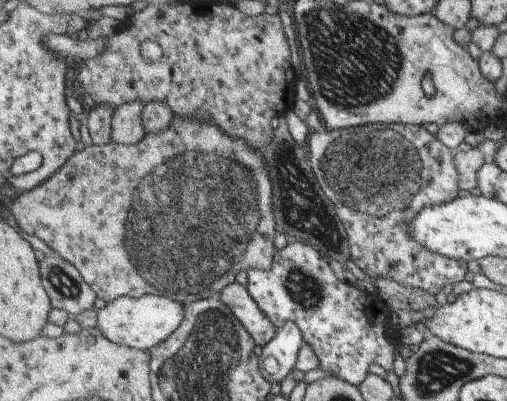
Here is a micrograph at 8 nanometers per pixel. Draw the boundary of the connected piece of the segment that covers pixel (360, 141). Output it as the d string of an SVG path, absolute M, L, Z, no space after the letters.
M368 124L363 127L359 126L356 128L342 128L339 130L327 130L325 133L312 133L309 137L309 152L310 161L313 169L315 169L315 175L321 183L321 187L325 189L325 193L331 197L331 201L335 203L335 207L339 209L338 217L341 219L343 226L348 234L350 240L350 249L352 251L352 261L358 266L363 272L367 273L371 277L372 282L379 285L390 278L391 280L402 282L407 286L415 286L417 288L426 290L433 296L439 289L449 290L451 286L461 283L461 281L469 280L470 275L467 270L467 263L464 260L449 258L442 254L437 254L422 247L408 231L408 223L426 206L435 206L443 204L459 197L459 195L465 194L459 188L459 175L454 165L454 160L457 155L457 151L448 149L435 134L431 135L425 127L421 127L418 124Z

